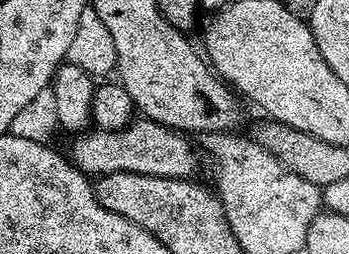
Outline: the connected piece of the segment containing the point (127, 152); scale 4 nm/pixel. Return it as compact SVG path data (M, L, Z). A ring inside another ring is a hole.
M146 119L132 120L131 124L117 131L84 131L72 141L75 142L71 145L69 160L88 175L129 171L141 175L191 179L196 176L195 168L199 165L199 157L195 154L197 149L190 136L180 133L178 129L170 129Z

